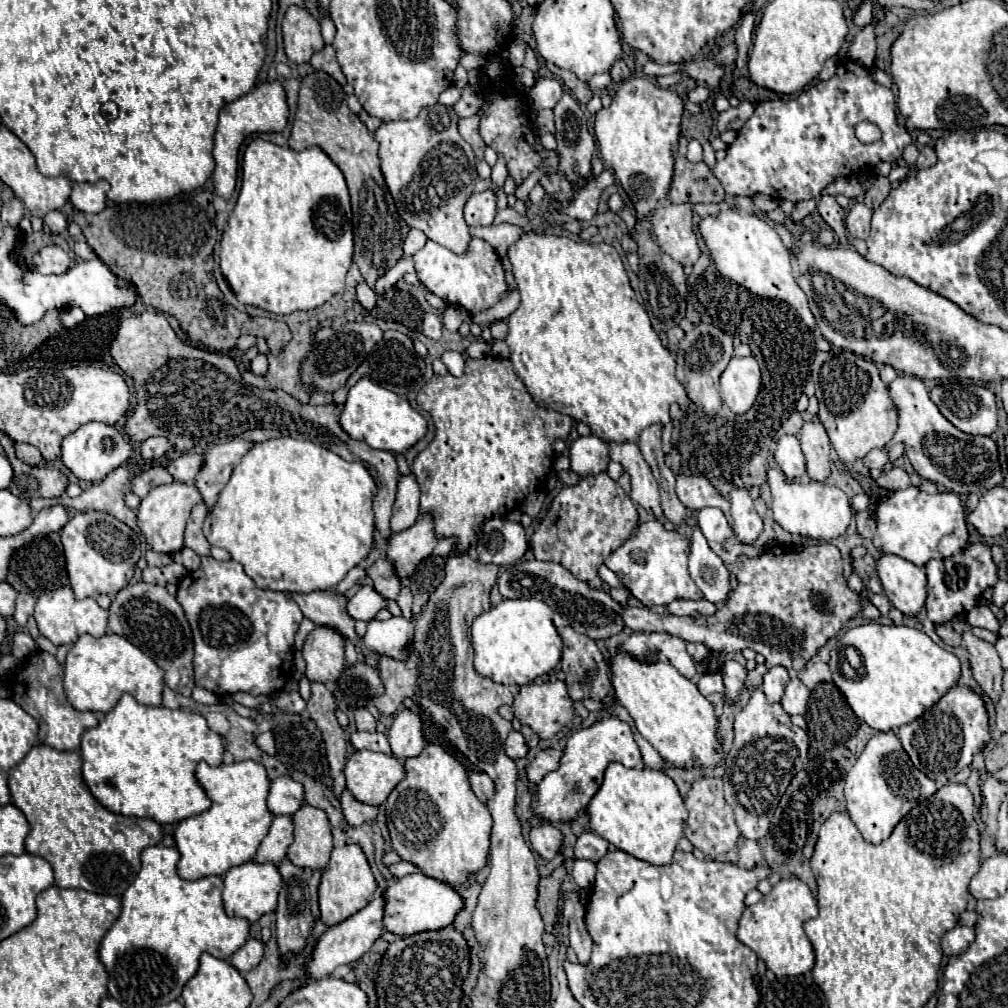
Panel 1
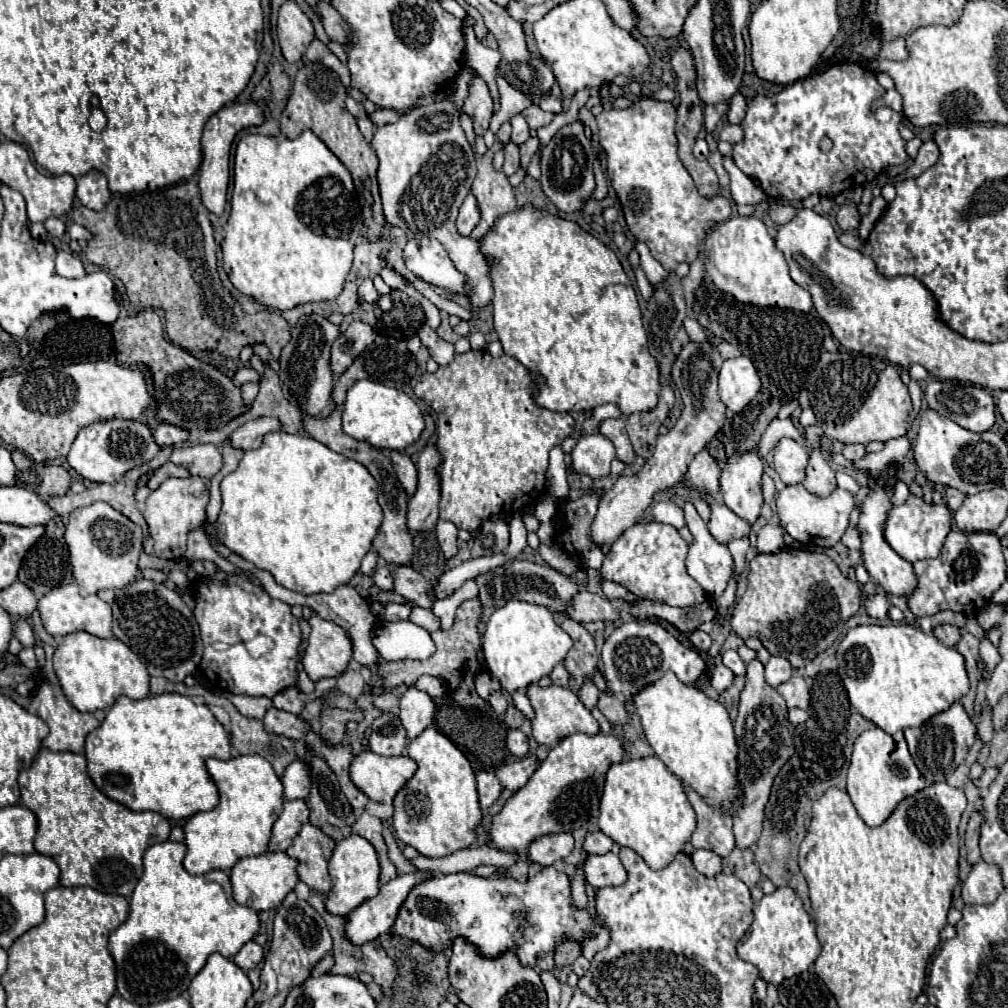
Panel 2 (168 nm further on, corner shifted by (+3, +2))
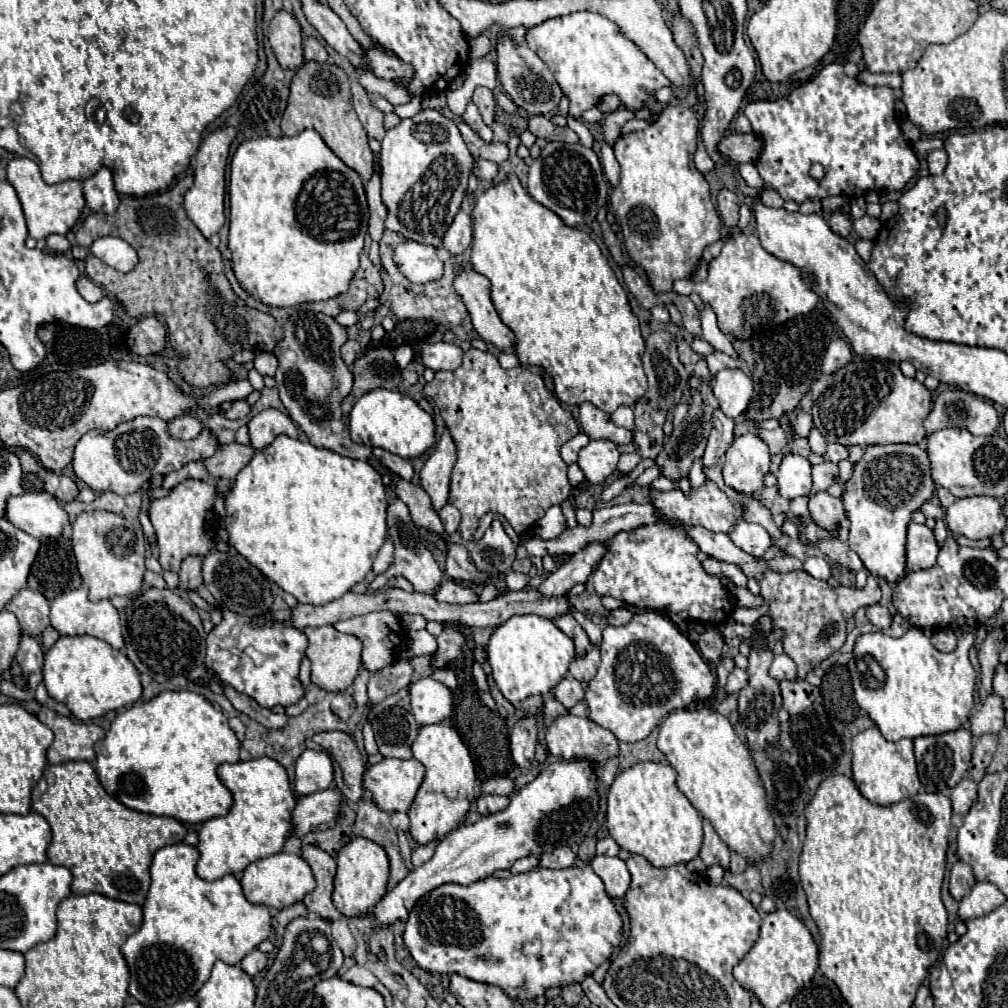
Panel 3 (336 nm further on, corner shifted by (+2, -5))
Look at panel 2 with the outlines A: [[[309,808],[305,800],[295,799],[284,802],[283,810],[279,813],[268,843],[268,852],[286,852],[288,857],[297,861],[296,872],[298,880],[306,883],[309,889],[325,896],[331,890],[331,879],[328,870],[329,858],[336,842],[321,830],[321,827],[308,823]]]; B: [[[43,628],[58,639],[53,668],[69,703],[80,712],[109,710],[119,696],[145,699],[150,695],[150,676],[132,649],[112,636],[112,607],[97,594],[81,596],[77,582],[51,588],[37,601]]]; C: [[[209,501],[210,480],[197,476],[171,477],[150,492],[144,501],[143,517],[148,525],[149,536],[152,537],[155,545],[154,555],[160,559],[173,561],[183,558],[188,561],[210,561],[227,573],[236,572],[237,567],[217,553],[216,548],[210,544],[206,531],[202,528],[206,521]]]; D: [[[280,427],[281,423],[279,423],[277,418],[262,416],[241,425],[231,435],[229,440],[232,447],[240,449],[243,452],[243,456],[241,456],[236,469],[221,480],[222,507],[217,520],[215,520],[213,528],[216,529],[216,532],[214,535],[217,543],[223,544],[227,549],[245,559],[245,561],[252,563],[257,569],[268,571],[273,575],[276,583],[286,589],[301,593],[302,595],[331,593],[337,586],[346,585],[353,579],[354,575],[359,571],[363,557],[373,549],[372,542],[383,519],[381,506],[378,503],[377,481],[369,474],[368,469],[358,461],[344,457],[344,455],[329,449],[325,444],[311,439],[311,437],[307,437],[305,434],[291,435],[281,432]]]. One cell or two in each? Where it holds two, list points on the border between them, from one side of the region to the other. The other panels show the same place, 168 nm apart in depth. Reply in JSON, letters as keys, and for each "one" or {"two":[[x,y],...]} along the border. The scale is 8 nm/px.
{"A":{"two":[[307,822],[299,828],[286,851]]},"B":{"two":[[112,636],[103,638],[85,630],[77,630],[69,632],[58,639]]},"C":{"two":[[201,527],[197,526],[187,534],[184,557]]},"D":{"two":[[279,430],[269,432],[258,446],[243,452]]}}

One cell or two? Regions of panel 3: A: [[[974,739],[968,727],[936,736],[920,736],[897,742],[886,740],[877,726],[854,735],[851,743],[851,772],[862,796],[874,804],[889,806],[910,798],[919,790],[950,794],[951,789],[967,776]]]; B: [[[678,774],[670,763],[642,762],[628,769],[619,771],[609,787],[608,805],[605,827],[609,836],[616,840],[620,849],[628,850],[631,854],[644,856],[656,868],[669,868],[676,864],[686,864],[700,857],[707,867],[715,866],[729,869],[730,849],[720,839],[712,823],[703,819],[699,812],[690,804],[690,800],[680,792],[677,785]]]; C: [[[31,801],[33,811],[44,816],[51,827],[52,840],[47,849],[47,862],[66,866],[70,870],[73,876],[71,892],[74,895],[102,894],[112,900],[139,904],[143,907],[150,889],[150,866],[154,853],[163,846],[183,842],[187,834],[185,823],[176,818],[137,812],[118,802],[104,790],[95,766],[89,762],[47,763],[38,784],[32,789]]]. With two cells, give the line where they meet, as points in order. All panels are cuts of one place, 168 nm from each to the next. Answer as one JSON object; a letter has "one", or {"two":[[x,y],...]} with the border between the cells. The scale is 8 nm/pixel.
{"A":{"two":[[913,739],[912,745],[916,773],[921,788]]},"B":{"two":[[703,819],[702,838],[699,856]]},"C":"one"}

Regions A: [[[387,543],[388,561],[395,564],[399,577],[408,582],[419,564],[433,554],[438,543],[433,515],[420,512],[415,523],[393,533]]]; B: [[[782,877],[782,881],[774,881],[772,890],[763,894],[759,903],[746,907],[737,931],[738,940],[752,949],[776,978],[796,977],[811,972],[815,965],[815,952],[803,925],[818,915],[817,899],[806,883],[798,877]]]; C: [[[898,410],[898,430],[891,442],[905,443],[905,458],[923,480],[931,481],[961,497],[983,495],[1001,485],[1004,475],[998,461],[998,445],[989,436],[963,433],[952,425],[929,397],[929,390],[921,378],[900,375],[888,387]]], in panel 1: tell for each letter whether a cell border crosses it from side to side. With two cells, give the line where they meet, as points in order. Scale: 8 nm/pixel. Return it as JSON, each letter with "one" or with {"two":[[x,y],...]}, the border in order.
{"A":"one","B":"one","C":"one"}

